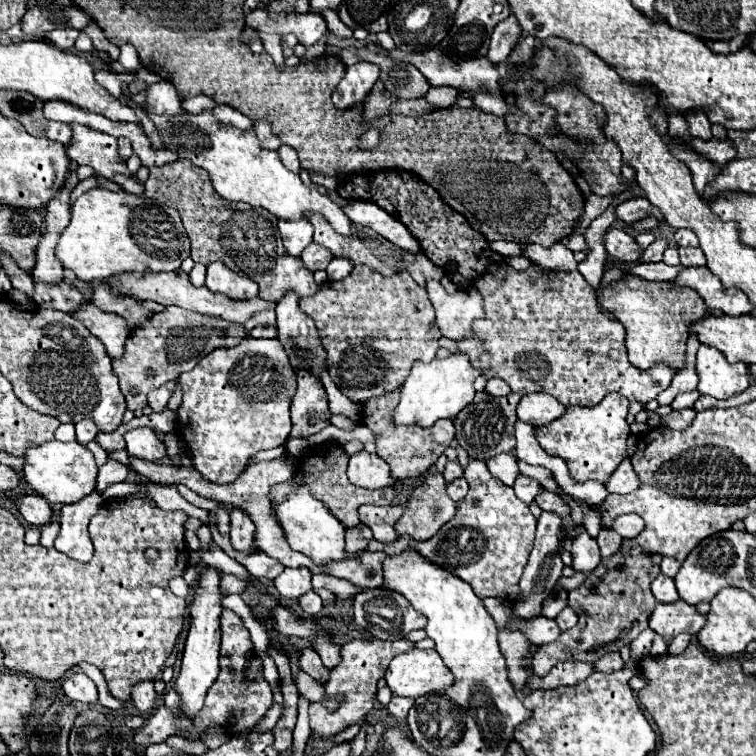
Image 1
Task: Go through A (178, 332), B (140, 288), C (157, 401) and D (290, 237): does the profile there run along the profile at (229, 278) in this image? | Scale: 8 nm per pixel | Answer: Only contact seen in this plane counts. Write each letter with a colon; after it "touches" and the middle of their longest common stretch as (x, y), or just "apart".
A: apart
B: touches (228, 296)
C: apart
D: apart

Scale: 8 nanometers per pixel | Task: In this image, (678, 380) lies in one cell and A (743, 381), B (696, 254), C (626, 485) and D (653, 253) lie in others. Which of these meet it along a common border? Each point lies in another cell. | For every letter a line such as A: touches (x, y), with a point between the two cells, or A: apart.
A: touches (695, 367)
B: apart
C: apart
D: apart

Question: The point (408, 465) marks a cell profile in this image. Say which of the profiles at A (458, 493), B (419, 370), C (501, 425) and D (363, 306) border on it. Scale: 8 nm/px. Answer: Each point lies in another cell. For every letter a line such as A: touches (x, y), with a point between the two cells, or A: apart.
A: apart
B: touches (412, 424)
C: touches (454, 431)
D: touches (380, 395)

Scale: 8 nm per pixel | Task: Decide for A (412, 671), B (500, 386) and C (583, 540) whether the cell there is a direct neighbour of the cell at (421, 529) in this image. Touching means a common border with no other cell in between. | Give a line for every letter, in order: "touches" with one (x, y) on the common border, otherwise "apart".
A: apart
B: apart
C: apart

